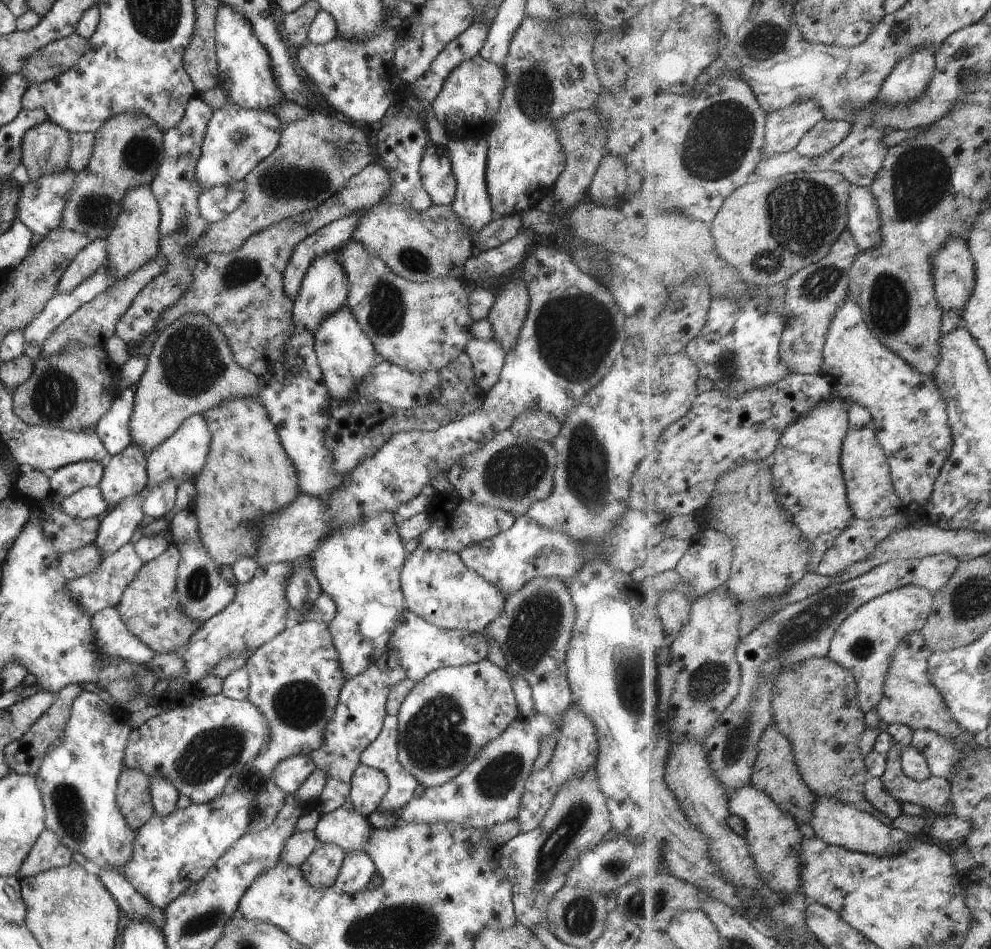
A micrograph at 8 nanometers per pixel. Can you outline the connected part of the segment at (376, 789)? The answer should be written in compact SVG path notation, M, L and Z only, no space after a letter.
M359 765L355 780L350 784L348 801L351 802L354 812L367 818L371 812L376 811L379 800L387 792L387 780L376 769Z

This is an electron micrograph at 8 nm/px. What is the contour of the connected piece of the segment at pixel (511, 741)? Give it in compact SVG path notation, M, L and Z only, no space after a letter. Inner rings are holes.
M536 713L531 719L521 720L517 718L507 726L493 740L489 740L484 746L479 748L479 752L466 768L463 768L451 780L447 780L441 786L424 788L424 795L418 799L412 799L407 802L398 812L398 816L403 823L424 821L425 824L431 824L432 820L442 820L443 822L457 822L463 826L471 826L471 828L483 828L485 826L504 822L513 819L519 810L519 800L523 794L523 784L527 780L527 776L532 771L532 765L539 753L539 740L545 736L554 736L555 726L551 722L547 722L547 716Z

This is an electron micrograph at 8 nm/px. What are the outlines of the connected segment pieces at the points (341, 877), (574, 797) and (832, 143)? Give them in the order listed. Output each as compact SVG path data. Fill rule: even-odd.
M361 850L345 852L332 888L336 892L347 894L364 891L374 871L373 862L365 852Z
M596 766L559 786L539 824L531 831L515 834L499 851L499 867L510 880L516 922L531 931L533 926L544 927L545 908L551 896L564 886L567 870L579 854L600 844L609 829L609 814L597 784Z
M823 120L801 140L797 151L806 158L826 156L833 148L843 143L851 134L853 126L846 121Z

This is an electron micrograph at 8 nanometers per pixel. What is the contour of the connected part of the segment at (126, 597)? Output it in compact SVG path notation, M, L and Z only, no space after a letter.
M169 544L159 556L139 568L133 580L125 586L117 605L113 606L119 618L123 620L127 632L155 653L177 652L177 648L187 644L189 636L202 624L185 616L177 606L175 578L179 560L176 546Z

